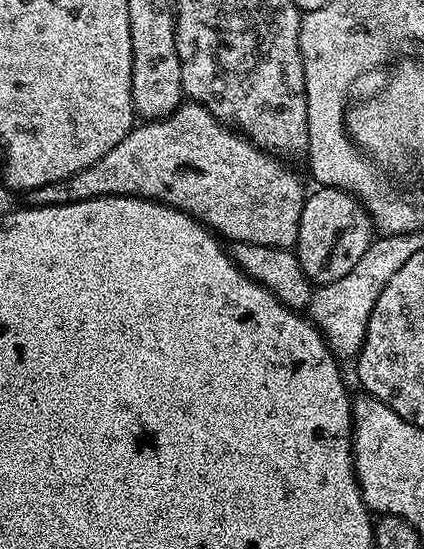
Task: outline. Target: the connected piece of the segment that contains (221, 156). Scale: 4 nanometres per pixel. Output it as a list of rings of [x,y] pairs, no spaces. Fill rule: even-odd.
[[[184,102],[181,103],[180,107],[174,109],[170,115],[164,116],[161,120],[149,120],[137,123],[126,134],[126,138],[122,138],[122,142],[118,142],[118,146],[114,146],[114,150],[102,154],[102,158],[98,158],[98,162],[86,166],[86,170],[78,170],[78,174],[74,174],[62,182],[50,182],[50,186],[38,186],[33,192],[27,193],[26,200],[32,206],[50,206],[51,204],[82,202],[95,196],[140,196],[144,200],[156,200],[160,204],[169,204],[170,207],[177,208],[179,212],[184,212],[187,216],[192,216],[195,220],[200,221],[201,224],[211,228],[217,236],[223,238],[225,241],[250,242],[258,246],[278,246],[279,248],[295,249],[296,239],[298,238],[298,226],[302,218],[302,206],[306,199],[306,191],[304,192],[303,182],[284,164],[287,163],[281,157],[273,156],[270,152],[263,152],[247,136],[242,136],[239,132],[229,127],[229,125],[220,123],[217,116],[210,114],[210,110],[206,110],[202,104]]]

